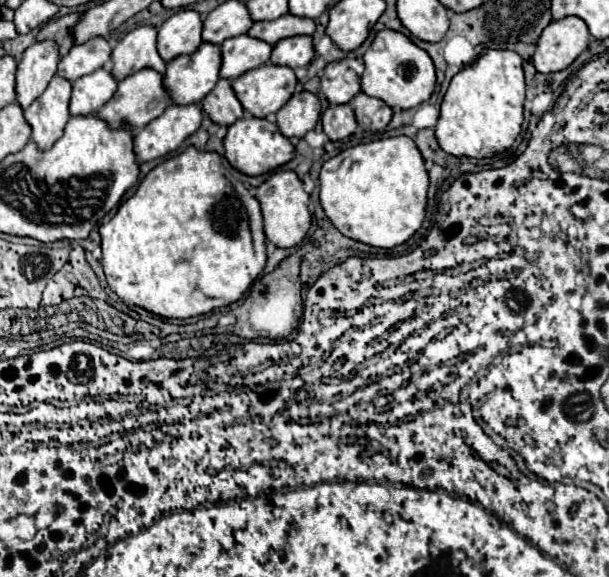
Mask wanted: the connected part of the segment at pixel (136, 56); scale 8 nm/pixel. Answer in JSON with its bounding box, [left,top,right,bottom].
[111,26,165,80]

